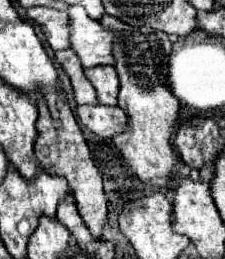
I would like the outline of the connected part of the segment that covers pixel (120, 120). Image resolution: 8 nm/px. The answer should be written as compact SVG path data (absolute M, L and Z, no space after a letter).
M78 106L80 122L102 138L112 138L128 126L128 116L118 106Z

